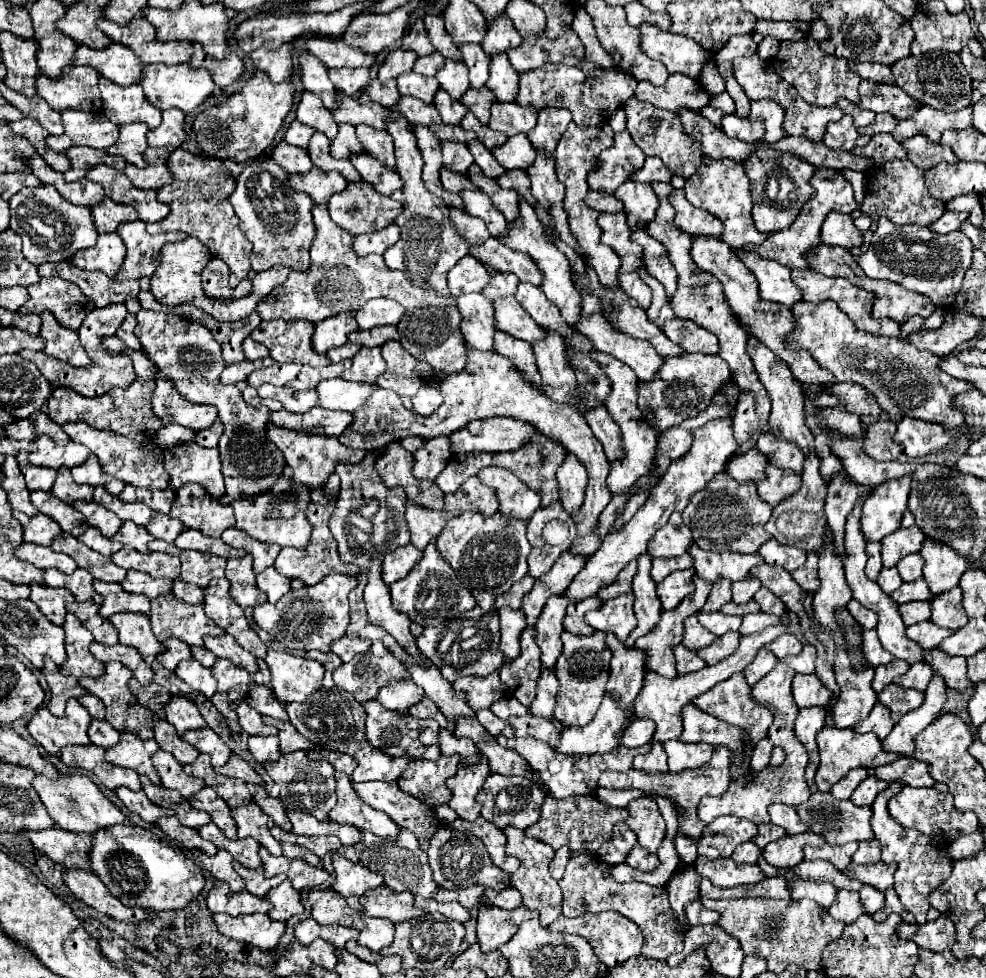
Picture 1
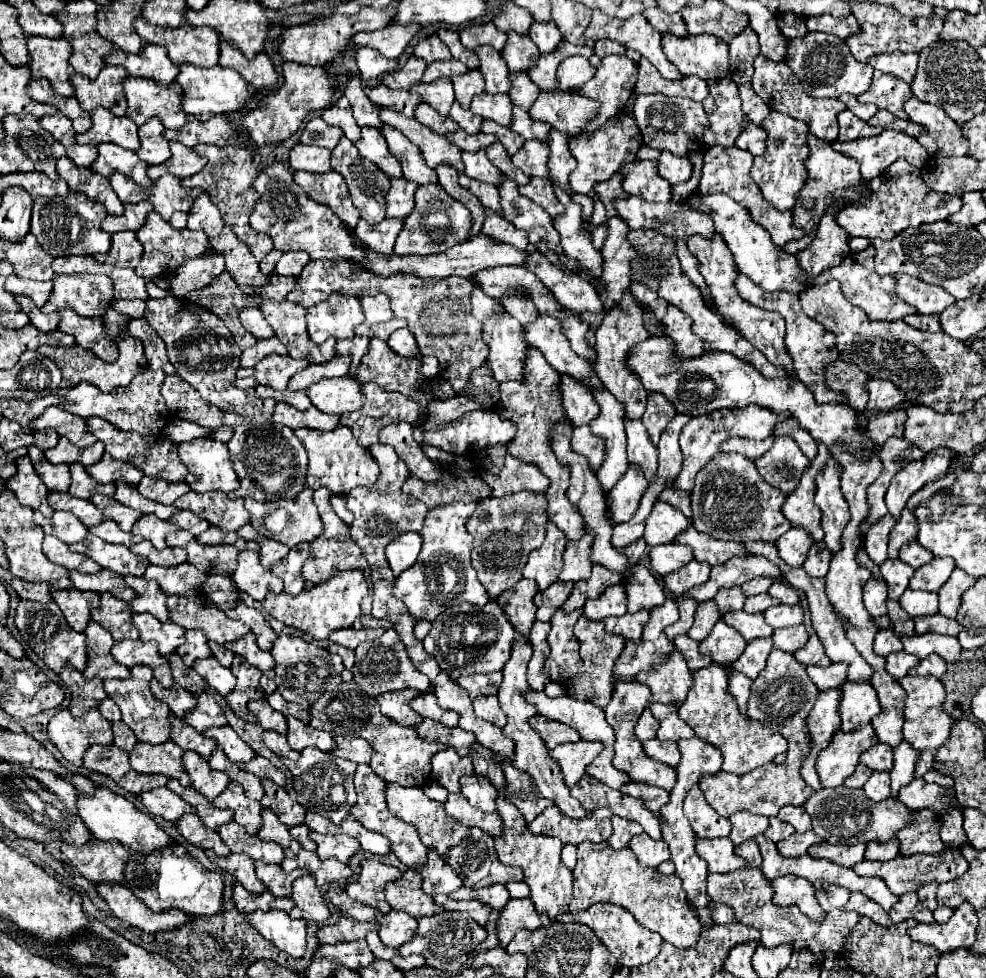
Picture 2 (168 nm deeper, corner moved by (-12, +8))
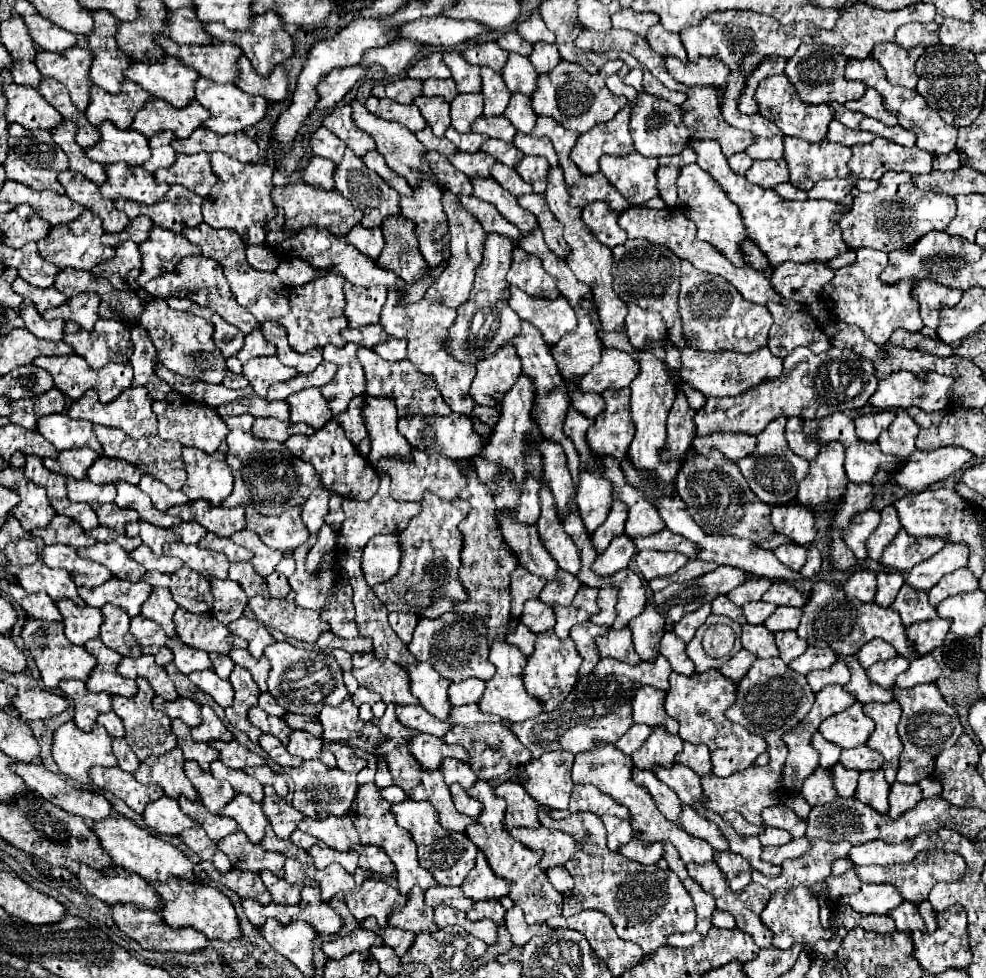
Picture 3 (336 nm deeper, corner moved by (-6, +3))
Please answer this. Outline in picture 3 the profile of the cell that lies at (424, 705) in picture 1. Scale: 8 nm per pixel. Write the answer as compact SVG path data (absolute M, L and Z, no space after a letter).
M398 705L396 717L408 729L416 729L420 733L432 733L438 737L444 737L452 727L448 721L434 719L434 715L426 713L426 709L422 709L422 705Z

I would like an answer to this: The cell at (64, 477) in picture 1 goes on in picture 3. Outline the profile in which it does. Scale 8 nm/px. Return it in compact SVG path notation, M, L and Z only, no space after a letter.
M68 477L66 485L68 485L68 499L70 501L86 501L86 503L102 501L102 503L110 503L116 497L116 485L94 485L88 479L74 481L72 477Z

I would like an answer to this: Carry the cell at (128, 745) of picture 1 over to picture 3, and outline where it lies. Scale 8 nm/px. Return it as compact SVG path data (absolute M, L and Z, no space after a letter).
M176 747L174 751L160 755L160 757L150 757L144 763L140 763L138 773L134 773L136 781L142 783L158 783L162 785L166 797L178 799L180 795L188 797L190 801L196 801L196 789L190 785L190 779L184 775L184 755Z

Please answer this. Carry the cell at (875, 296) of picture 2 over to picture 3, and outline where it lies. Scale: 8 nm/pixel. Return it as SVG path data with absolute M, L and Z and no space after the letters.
M858 249L856 263L842 267L836 271L834 279L822 289L820 301L824 307L838 315L840 321L848 325L856 325L864 331L864 335L876 345L884 345L892 331L906 329L910 333L922 331L922 319L918 311L918 301L912 297L912 289L916 287L916 279L906 279L894 285L880 281L880 273L888 263L888 255L876 249Z

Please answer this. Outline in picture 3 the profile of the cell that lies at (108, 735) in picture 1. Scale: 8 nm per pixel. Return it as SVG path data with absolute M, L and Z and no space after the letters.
M114 739L112 747L114 747L114 755L118 759L118 767L124 769L124 771L128 771L128 773L134 773L138 769L140 761L134 755L134 751L128 747L128 743L124 739Z

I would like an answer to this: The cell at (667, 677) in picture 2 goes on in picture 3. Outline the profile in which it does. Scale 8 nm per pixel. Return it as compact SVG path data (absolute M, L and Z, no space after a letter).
M650 687L638 689L632 701L634 723L644 723L648 727L662 725L668 733L678 735L678 723L670 719L664 711L664 697L666 693L658 693L656 689L650 689Z

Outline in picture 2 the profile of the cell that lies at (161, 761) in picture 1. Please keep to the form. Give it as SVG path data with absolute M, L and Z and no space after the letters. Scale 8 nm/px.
M192 750L184 752L182 764L192 780L192 788L196 788L208 800L214 800L228 784L228 776L224 772L212 770L208 762L202 756L196 756L196 752Z

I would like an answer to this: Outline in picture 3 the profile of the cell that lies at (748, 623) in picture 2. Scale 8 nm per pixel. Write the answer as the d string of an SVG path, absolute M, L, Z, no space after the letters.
M746 623L742 627L742 647L760 659L778 657L778 647L774 643L774 635L764 625Z

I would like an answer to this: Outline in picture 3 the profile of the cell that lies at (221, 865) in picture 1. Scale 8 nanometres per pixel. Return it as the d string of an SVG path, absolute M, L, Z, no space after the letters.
M202 863L202 869L206 871L206 875L208 875L212 881L222 883L224 887L232 889L232 891L234 891L238 897L242 897L242 899L250 897L250 899L256 899L256 901L262 903L262 905L270 905L270 903L272 903L272 897L270 897L268 889L266 889L266 885L262 883L262 879L260 879L258 873L234 869L234 871L230 871L230 873L222 875L222 873L216 871L216 867L214 867L212 863Z

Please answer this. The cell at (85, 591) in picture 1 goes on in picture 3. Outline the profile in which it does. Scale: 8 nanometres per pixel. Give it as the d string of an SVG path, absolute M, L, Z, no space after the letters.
M112 579L98 589L78 589L78 593L90 607L102 609L106 603L110 603L110 605L126 609L130 617L136 617L140 615L144 601L150 597L152 587L144 581L130 583L122 579Z

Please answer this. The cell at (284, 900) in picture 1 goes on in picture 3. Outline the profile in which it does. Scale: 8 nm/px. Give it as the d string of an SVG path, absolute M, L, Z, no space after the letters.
M318 887L302 889L298 917L308 921L310 925L314 925L314 929L318 929L318 933L322 933L322 935L334 935L344 925L344 919L322 901Z

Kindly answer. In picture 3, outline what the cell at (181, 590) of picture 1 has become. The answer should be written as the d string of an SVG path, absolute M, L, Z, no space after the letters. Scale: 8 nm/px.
M214 579L210 581L210 587L212 587L212 595L214 595L214 617L224 623L224 625L230 625L232 621L236 621L246 603L248 603L248 597L244 593L244 589L234 583L232 579Z

